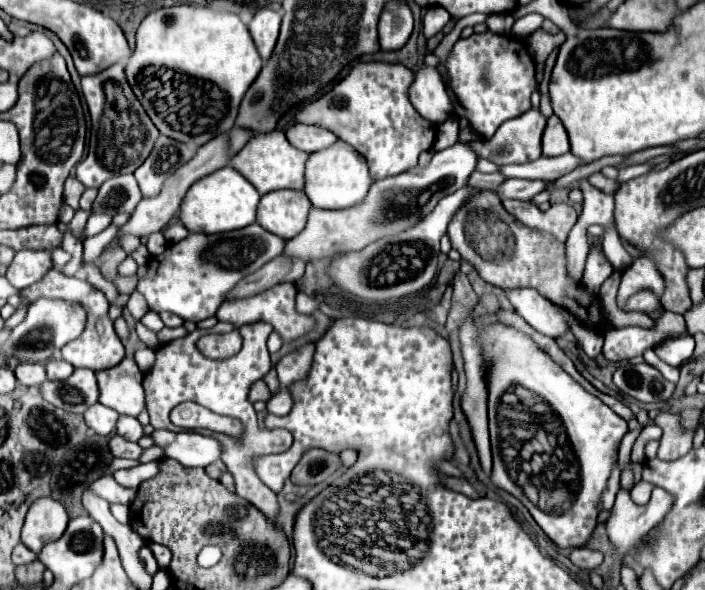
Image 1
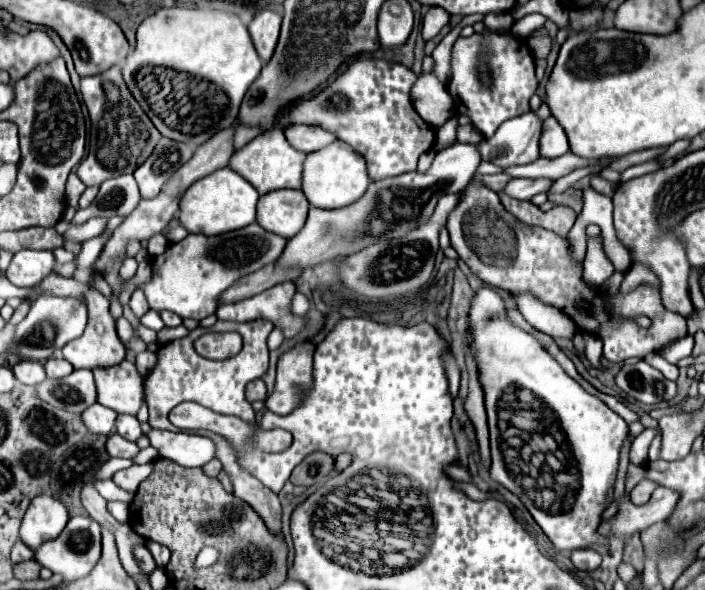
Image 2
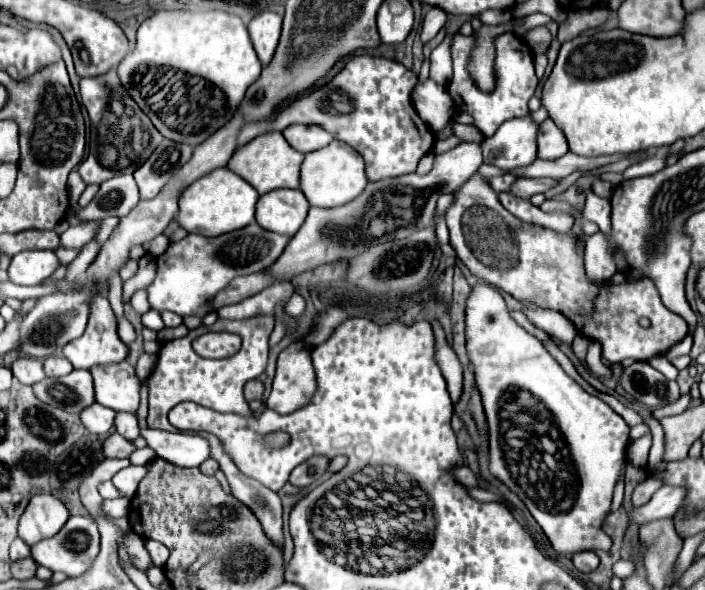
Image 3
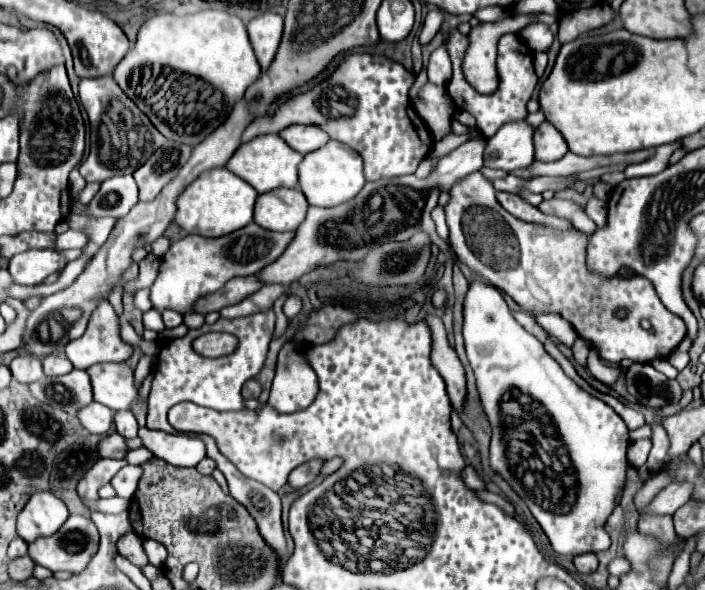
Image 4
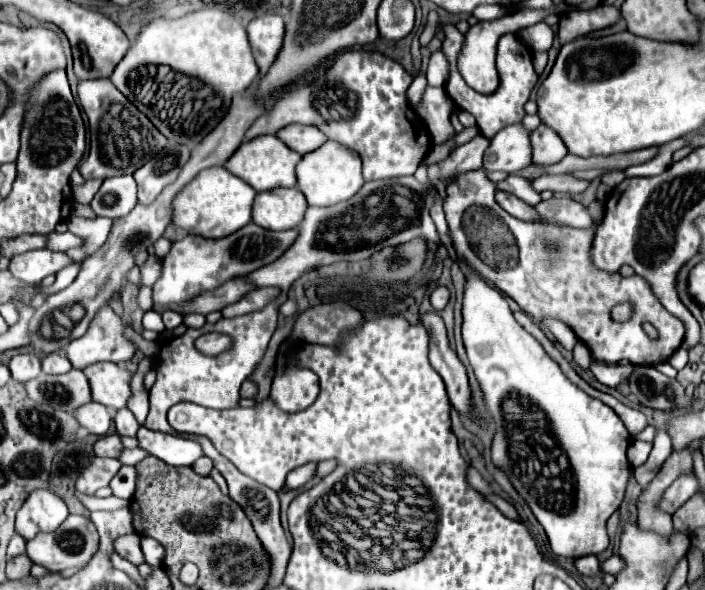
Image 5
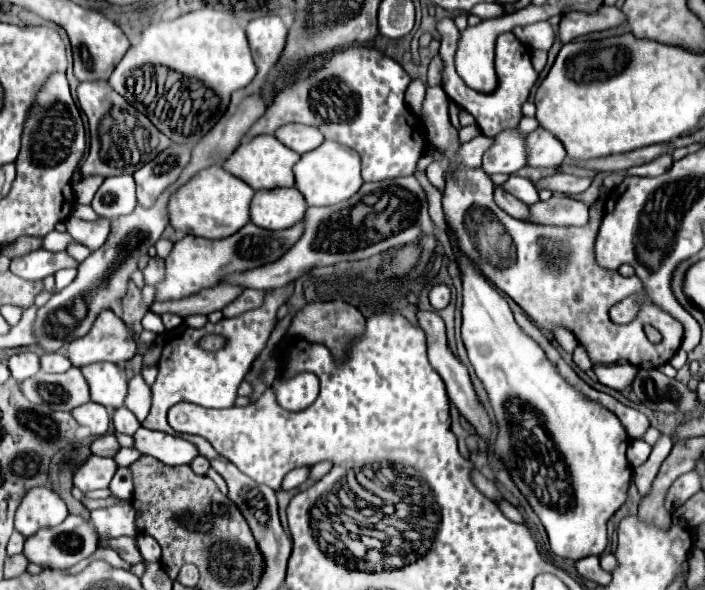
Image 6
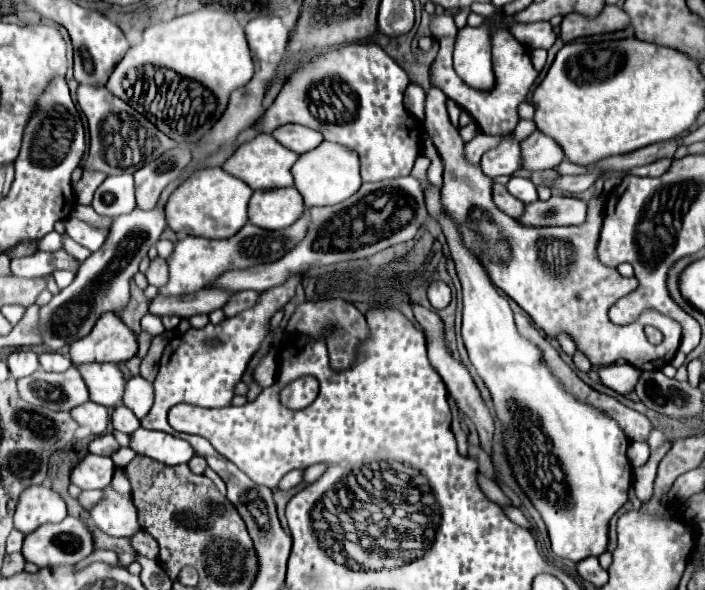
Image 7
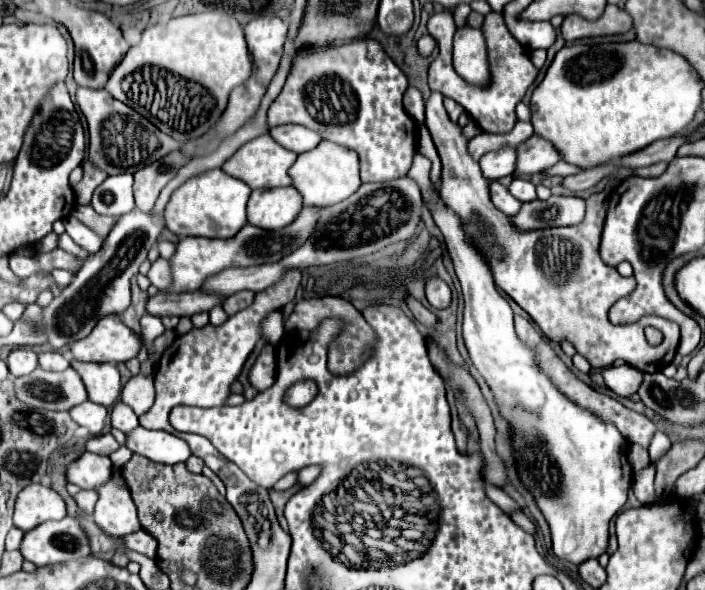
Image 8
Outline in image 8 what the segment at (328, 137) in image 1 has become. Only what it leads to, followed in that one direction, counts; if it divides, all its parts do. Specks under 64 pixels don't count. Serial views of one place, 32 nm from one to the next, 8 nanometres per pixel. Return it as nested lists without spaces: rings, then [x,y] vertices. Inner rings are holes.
[[[284,124],[284,126],[276,126],[270,130],[270,136],[282,144],[284,148],[302,154],[308,152],[312,148],[316,148],[322,142],[322,136],[310,128],[298,126],[298,124]]]

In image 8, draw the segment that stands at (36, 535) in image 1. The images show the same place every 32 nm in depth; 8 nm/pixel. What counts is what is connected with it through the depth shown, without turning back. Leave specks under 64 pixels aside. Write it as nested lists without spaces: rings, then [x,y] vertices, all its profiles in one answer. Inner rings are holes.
[[[42,484],[26,486],[16,500],[14,526],[22,532],[30,532],[48,520],[62,520],[66,516],[66,504],[58,492]]]

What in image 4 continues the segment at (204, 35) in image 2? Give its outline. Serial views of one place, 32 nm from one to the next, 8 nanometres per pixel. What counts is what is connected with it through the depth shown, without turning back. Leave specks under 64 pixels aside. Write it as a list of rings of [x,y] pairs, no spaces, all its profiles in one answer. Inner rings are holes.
[[[202,10],[186,16],[152,16],[142,24],[136,46],[114,70],[120,88],[152,120],[158,132],[188,146],[200,144],[224,124],[234,104],[258,76],[260,64],[254,56],[244,22],[224,10]],[[204,82],[212,88],[206,88]]]

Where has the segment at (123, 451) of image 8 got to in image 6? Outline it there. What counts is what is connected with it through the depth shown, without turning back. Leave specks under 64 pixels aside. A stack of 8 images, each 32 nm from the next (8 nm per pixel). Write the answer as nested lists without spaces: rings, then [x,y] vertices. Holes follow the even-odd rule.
[[[122,448],[122,450],[116,454],[116,460],[118,460],[120,466],[130,466],[132,460],[138,460],[140,456],[142,456],[142,452],[136,450],[136,448]]]

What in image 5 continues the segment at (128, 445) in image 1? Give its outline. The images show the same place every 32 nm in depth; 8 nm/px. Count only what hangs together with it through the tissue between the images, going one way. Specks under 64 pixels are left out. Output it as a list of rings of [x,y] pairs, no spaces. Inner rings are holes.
[[[108,434],[108,436],[102,436],[96,444],[94,444],[94,452],[96,456],[106,456],[106,458],[118,458],[122,454],[124,446],[122,446],[122,440],[118,434]]]

